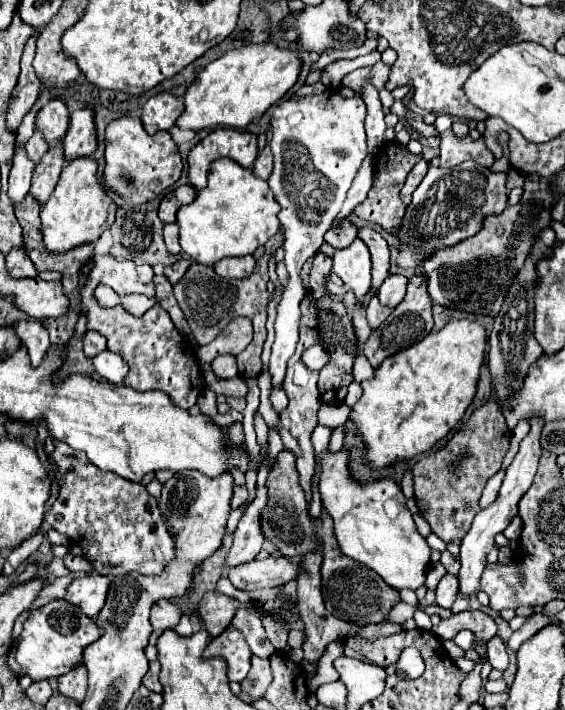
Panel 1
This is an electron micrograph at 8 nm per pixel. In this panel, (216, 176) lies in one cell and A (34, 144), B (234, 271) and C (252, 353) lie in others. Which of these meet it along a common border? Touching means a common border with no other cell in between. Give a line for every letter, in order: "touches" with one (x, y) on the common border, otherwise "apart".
A: apart
B: touches (231, 256)
C: touches (202, 263)

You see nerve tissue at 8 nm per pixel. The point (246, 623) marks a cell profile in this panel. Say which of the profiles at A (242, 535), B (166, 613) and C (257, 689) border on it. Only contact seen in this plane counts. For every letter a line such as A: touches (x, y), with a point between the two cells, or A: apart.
A: apart
B: apart
C: touches (260, 656)

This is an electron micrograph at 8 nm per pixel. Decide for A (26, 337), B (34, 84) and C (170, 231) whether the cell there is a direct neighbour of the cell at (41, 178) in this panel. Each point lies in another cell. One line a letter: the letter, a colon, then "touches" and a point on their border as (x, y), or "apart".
A: apart
B: apart
C: apart

